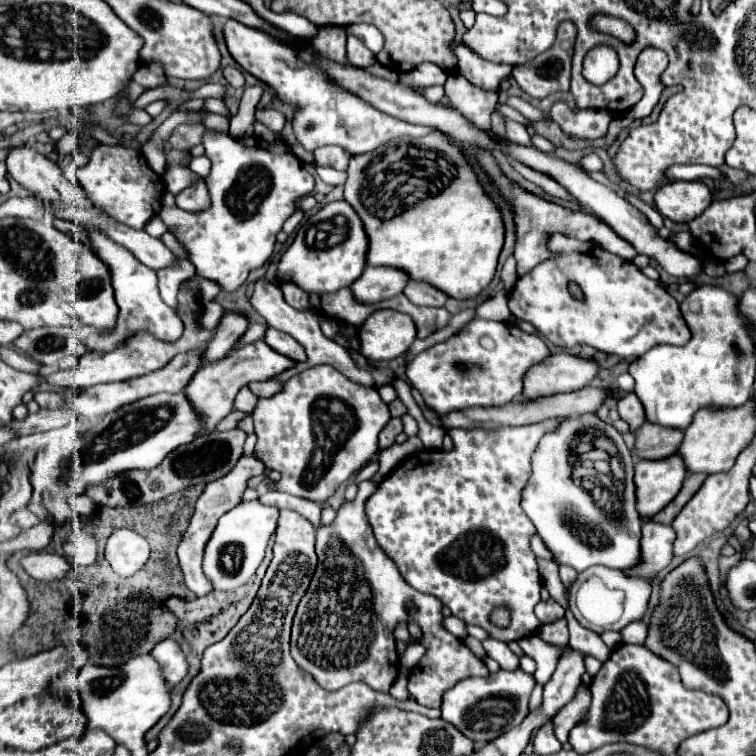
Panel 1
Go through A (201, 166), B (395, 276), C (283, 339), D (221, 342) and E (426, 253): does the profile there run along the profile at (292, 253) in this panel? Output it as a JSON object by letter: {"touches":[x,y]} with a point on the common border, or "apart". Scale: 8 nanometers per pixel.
{"A":"apart","B":{"touches":[359,277]},"C":"apart","D":"apart","E":{"touches":[363,226]}}

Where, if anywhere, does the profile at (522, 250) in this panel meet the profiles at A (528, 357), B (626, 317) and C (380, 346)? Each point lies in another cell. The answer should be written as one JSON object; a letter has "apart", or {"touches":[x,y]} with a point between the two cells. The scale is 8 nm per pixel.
{"A":"apart","B":{"touches":[573,238]},"C":"apart"}

